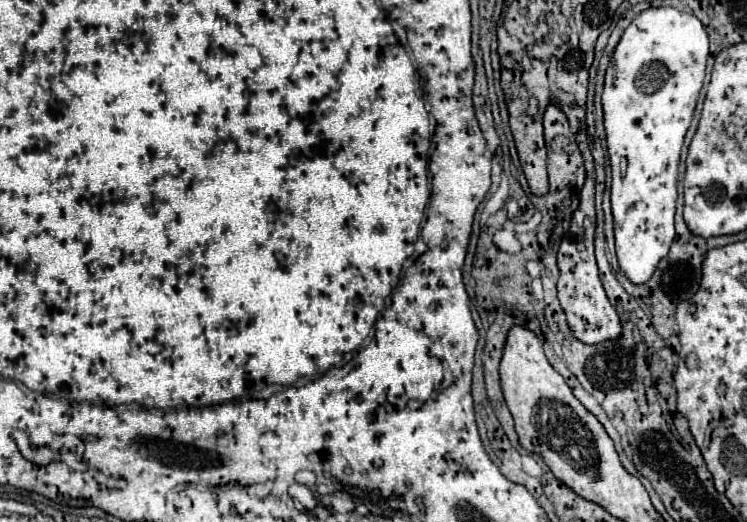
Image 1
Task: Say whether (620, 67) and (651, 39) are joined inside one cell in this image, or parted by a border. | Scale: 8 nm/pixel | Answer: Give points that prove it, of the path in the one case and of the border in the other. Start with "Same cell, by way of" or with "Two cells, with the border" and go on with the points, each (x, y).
Same cell, by way of (638, 54)

